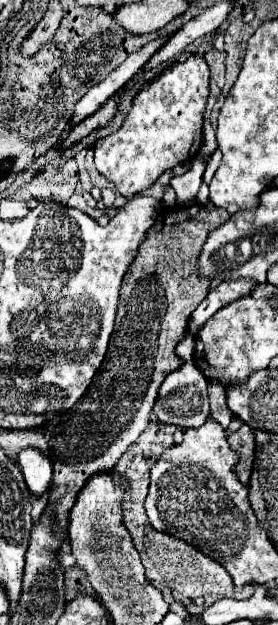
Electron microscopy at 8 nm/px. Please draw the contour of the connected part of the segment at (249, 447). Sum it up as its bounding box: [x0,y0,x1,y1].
[228,424,254,484]

